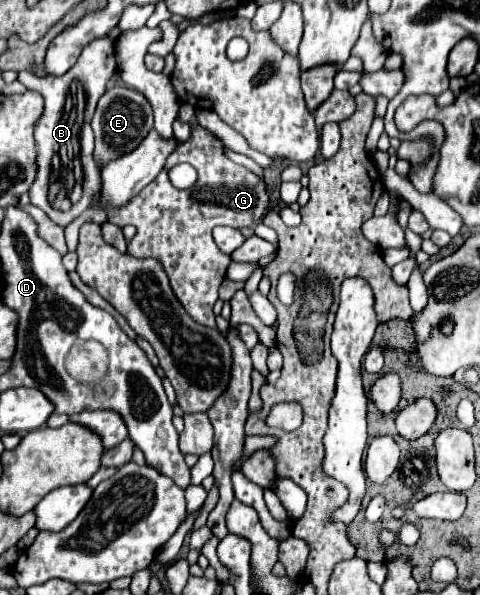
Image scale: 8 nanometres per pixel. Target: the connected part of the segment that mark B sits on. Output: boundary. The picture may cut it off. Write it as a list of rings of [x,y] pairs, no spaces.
[[[104,35],[86,45],[76,65],[62,77],[36,77],[28,71],[18,75],[18,81],[24,83],[26,89],[34,89],[44,97],[44,115],[36,123],[34,131],[38,143],[38,175],[30,187],[30,203],[40,207],[56,225],[70,225],[100,193],[102,181],[100,169],[92,159],[94,135],[90,121],[98,99],[116,71],[118,61],[114,59],[114,37]]]

